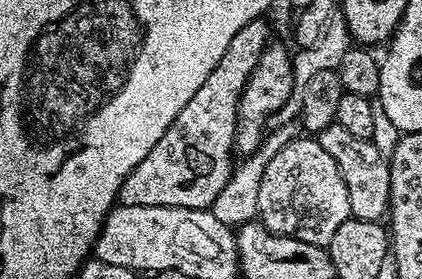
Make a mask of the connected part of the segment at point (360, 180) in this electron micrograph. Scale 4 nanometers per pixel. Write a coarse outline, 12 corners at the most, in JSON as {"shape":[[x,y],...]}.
{"shape":[[338,124],[317,140],[341,168],[351,217],[383,222],[391,163]]}

